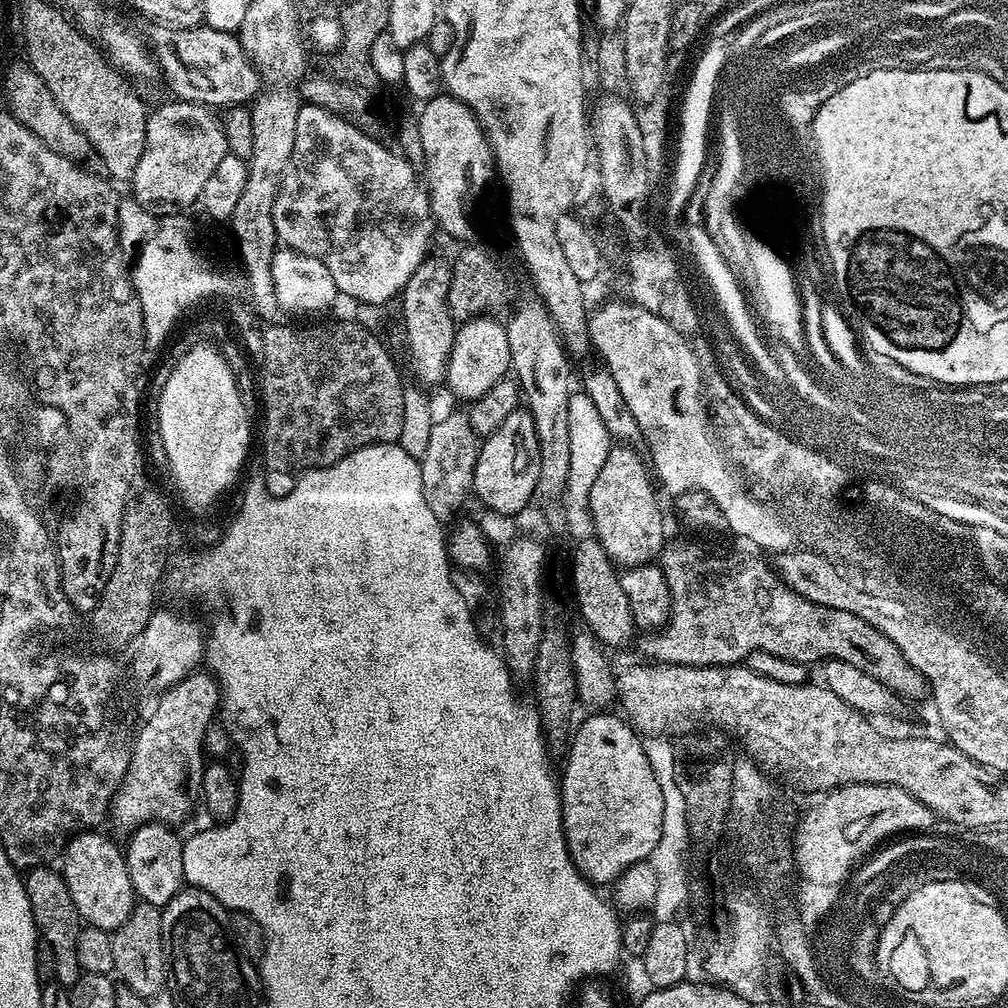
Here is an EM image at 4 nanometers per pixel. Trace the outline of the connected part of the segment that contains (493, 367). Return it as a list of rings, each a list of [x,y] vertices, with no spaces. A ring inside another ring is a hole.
[[[491,315],[475,316],[472,320],[463,321],[456,329],[456,337],[448,359],[447,387],[452,387],[456,396],[461,396],[465,402],[477,400],[494,382],[505,379],[509,375],[510,342],[506,338],[506,327]]]

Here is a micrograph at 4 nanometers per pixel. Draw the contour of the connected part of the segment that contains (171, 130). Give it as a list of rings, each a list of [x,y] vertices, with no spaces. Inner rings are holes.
[[[170,100],[148,115],[146,146],[132,175],[132,198],[156,215],[175,215],[199,201],[202,188],[222,158],[229,155],[224,123],[205,104]]]

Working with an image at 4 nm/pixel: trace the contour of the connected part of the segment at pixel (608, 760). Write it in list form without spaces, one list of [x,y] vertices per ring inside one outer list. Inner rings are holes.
[[[592,714],[589,720],[581,722],[580,729],[577,730],[576,737],[573,738],[572,745],[568,748],[568,761],[564,764],[564,776],[562,772],[558,780],[560,805],[562,806],[562,822],[564,823],[564,837],[566,838],[568,853],[576,869],[584,875],[584,879],[596,886],[608,883],[608,885],[611,885],[613,882],[617,881],[628,868],[647,861],[651,850],[654,849],[654,846],[658,845],[659,835],[662,834],[662,830],[665,827],[663,824],[661,787],[658,786],[658,781],[654,778],[650,763],[646,760],[646,755],[643,754],[641,737],[627,719],[621,718],[619,715],[617,715],[618,717],[604,715],[608,714]]]

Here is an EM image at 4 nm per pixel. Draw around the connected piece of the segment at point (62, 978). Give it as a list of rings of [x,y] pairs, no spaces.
[[[41,866],[27,869],[23,873],[24,889],[26,898],[30,898],[32,907],[32,917],[36,923],[36,931],[39,939],[48,943],[48,948],[52,951],[52,960],[56,963],[55,979],[59,983],[70,986],[80,977],[80,963],[78,962],[78,934],[82,927],[82,917],[80,911],[74,906],[70,898],[70,890],[66,886],[63,875],[56,872],[52,866]]]

